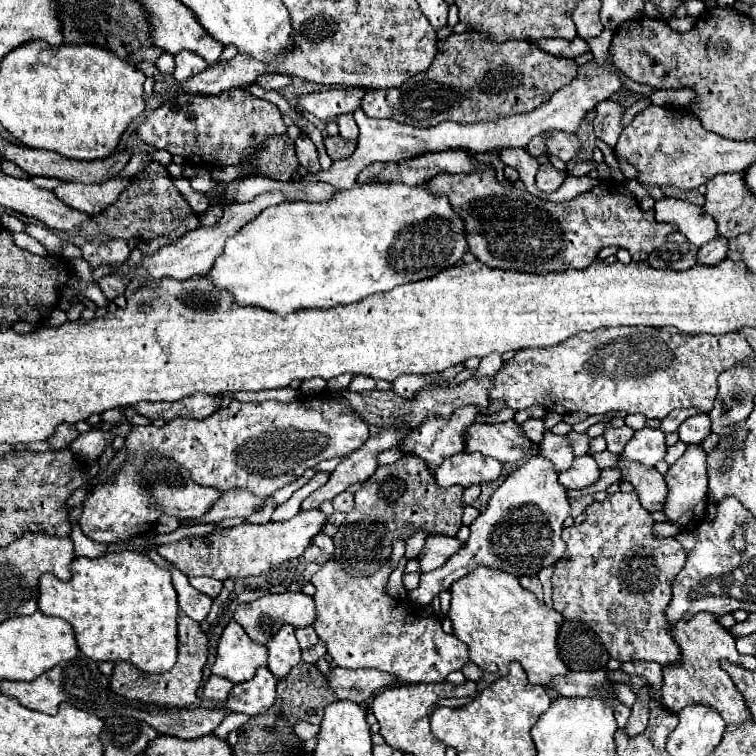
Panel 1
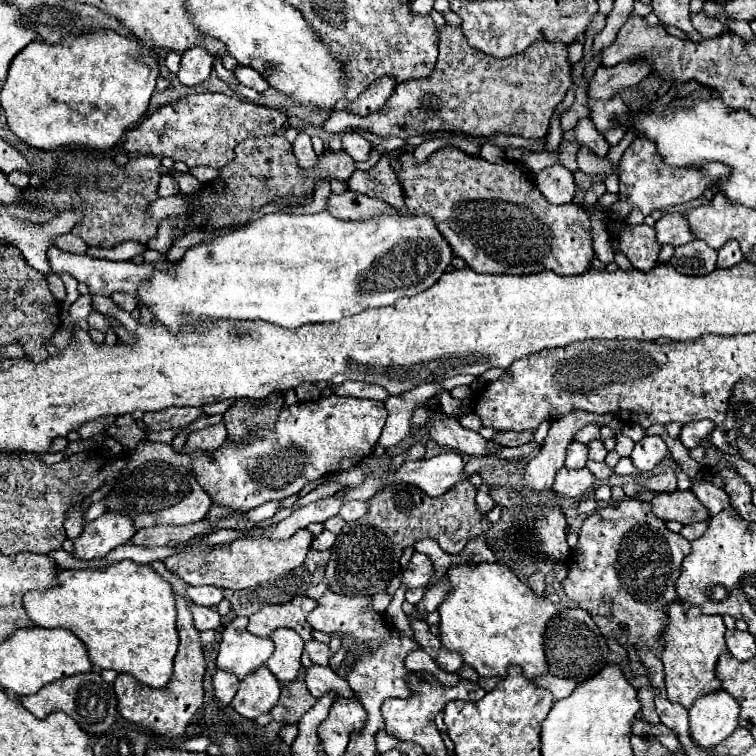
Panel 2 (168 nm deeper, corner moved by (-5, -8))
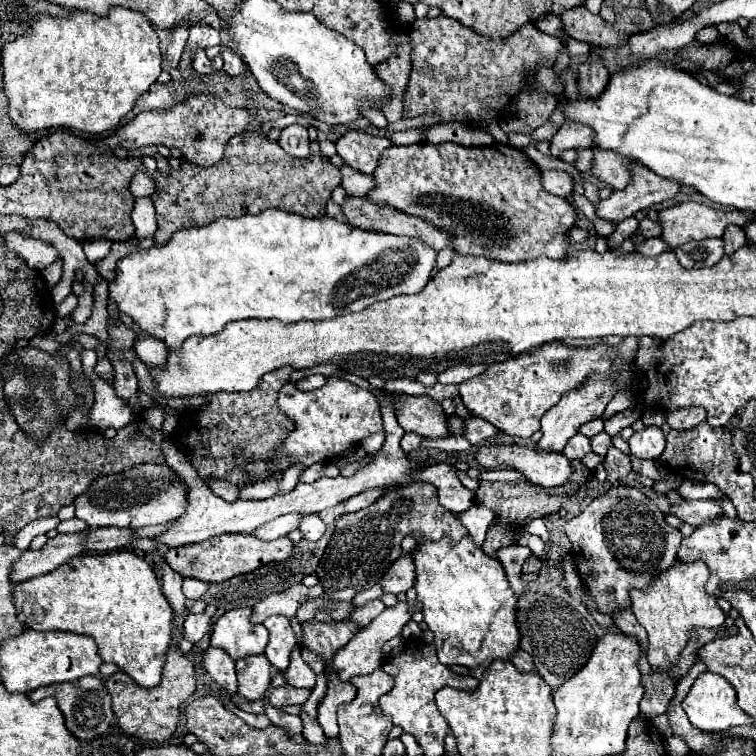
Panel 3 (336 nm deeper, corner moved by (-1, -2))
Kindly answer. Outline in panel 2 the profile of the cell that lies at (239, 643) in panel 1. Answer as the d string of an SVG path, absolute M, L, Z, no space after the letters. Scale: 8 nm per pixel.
M234 618L222 632L216 666L222 670L232 670L240 680L264 666L274 652L274 642L270 638L254 636L246 630L248 618Z

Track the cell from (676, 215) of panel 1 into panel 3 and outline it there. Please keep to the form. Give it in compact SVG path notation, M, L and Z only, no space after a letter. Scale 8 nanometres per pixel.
M644 218L642 222L640 222L640 234L644 236L644 238L656 238L656 236L660 236L660 222L656 222L656 220L650 220L650 218Z

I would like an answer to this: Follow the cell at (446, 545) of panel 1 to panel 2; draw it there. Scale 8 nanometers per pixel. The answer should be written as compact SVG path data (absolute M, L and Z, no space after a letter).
M416 552L412 556L412 560L408 562L408 568L402 570L402 584L408 588L408 590L414 590L414 588L424 588L428 584L428 580L432 578L434 574L434 568L432 568L432 562L426 554L420 554Z

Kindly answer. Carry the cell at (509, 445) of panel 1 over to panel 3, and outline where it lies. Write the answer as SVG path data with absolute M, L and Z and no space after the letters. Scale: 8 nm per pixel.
M390 394L396 408L398 424L404 432L414 432L422 438L446 438L450 436L448 416L442 406L428 396L398 396Z

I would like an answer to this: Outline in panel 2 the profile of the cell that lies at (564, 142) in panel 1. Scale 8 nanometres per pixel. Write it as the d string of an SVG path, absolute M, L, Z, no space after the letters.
M580 148L578 150L578 168L590 176L610 176L618 174L618 166L610 164L606 158L596 156L590 148Z

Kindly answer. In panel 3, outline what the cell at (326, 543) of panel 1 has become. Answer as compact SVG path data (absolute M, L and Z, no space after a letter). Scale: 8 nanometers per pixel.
M312 514L312 516L302 518L302 522L300 522L300 530L302 530L302 534L304 534L306 540L316 542L316 540L320 540L322 534L326 532L326 524L320 520L318 514Z

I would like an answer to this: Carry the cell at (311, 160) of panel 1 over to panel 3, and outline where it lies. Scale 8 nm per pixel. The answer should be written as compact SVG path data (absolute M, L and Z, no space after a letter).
M292 124L292 126L286 126L282 130L282 136L280 136L280 146L296 156L296 158L306 158L310 156L310 138L308 138L308 130L300 124Z

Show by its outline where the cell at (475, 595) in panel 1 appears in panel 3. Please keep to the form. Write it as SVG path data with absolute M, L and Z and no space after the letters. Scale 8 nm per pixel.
M448 538L440 542L418 542L414 550L416 564L416 592L422 602L424 622L434 632L436 652L442 664L460 664L468 668L476 668L484 662L492 660L510 660L512 654L520 648L520 628L516 626L516 606L518 594L510 588L504 566L500 560L482 552L482 548L474 546L472 538L462 538L456 546L450 546Z

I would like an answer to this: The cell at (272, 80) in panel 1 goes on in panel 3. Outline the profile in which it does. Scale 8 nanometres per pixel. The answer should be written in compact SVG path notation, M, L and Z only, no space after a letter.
M222 46L222 58L224 58L224 72L230 76L240 76L246 72L246 66L242 62L242 58L228 46Z

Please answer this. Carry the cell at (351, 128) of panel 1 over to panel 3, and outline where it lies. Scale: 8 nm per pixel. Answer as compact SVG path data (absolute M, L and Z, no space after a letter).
M348 130L336 142L336 150L344 158L344 162L364 174L372 174L376 170L378 156L388 146L390 146L388 138L372 136L364 130Z

